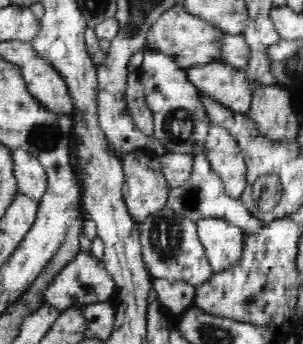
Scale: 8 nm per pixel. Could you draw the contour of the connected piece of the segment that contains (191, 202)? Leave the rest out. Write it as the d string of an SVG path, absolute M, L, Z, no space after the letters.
M202 152L195 155L191 175L183 186L171 188L166 207L175 214L189 218L194 222L201 220L201 218L222 218L230 225L239 227L246 236L258 233L268 226L268 224L252 215L241 202L241 199L228 197L222 179L214 172L209 160L205 158Z

